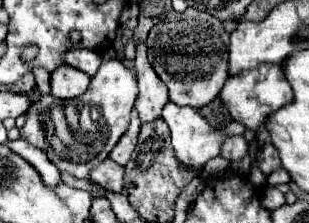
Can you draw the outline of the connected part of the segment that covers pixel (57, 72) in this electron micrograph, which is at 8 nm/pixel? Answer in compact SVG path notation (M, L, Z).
M61 64L59 68L55 68L51 72L51 94L55 98L63 98L63 100L77 98L87 90L89 82L91 82L91 78L85 72L77 70L73 66Z

